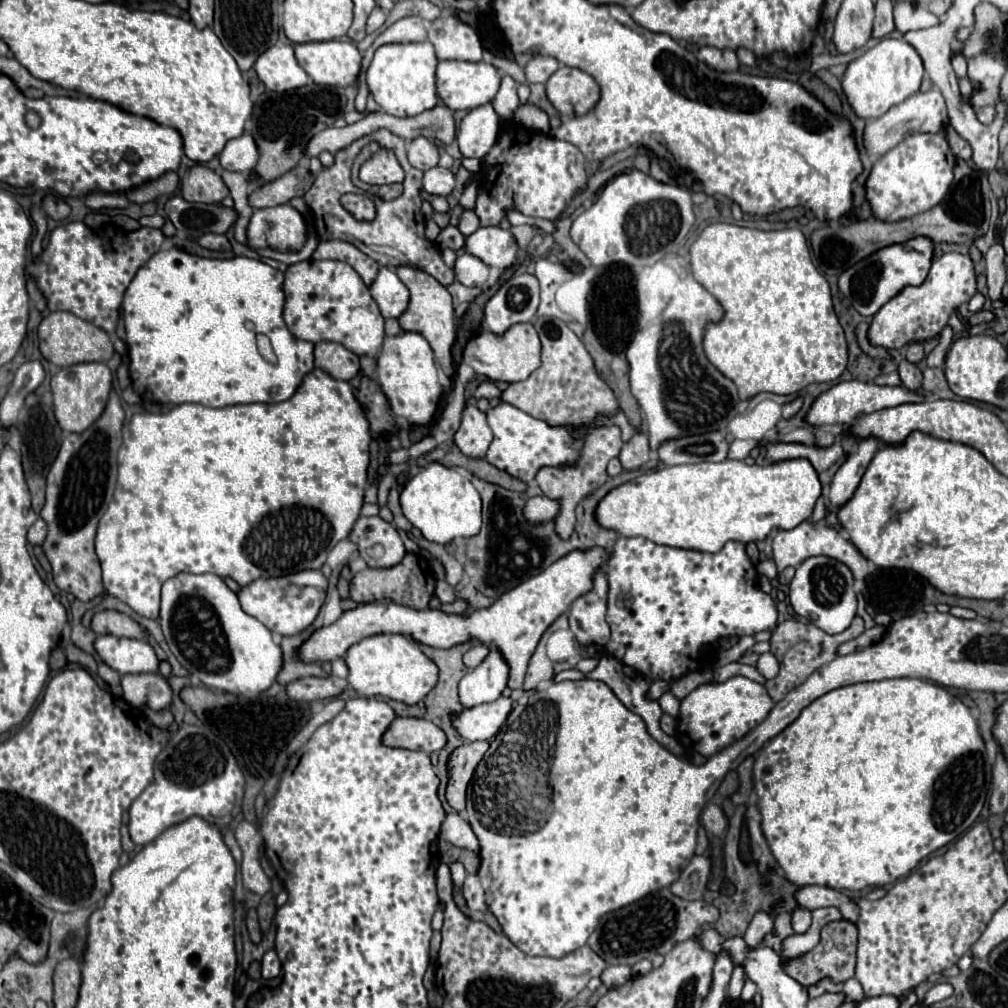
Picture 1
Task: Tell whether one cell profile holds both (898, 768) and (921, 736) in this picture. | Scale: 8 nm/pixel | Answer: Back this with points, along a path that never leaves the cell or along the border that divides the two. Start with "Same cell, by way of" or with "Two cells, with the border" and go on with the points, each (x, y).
Same cell, by way of (916, 754)

